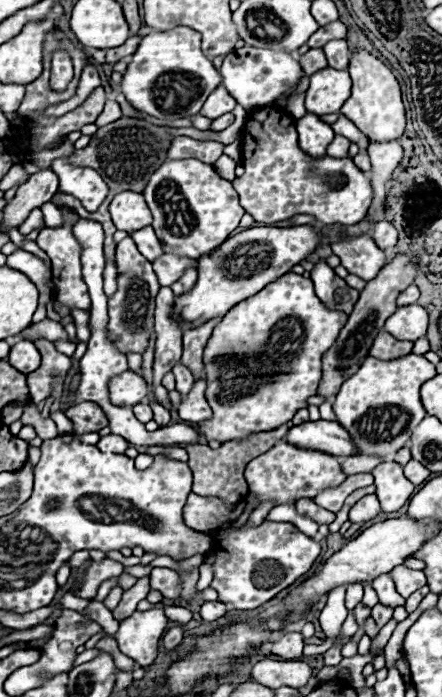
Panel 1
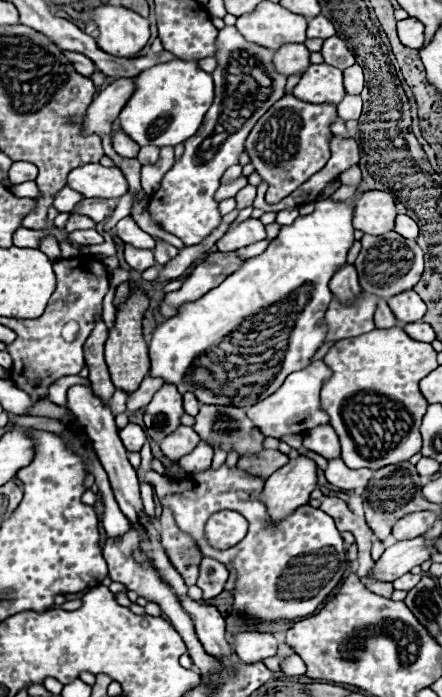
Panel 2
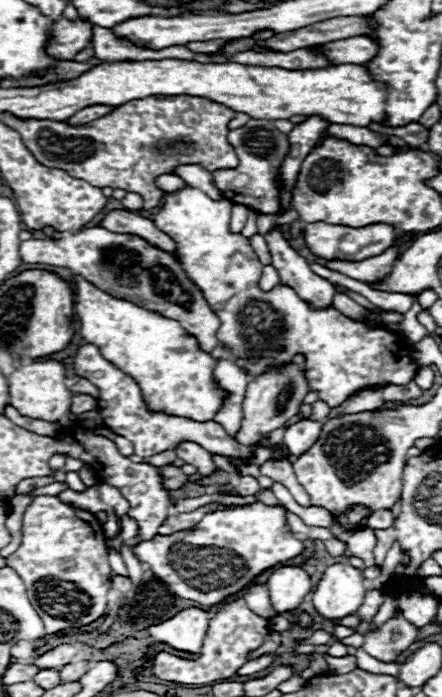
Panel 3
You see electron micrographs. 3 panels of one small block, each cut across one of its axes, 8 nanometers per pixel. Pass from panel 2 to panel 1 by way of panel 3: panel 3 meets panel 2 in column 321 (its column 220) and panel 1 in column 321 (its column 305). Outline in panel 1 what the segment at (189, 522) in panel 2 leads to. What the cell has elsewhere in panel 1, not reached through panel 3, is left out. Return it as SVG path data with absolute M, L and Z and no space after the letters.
M264 520L260 526L244 524L236 530L230 530L214 544L212 556L216 560L212 564L214 578L210 588L218 592L220 602L230 604L234 610L254 610L288 588L296 578L306 574L320 552L320 542L300 532L290 522Z

